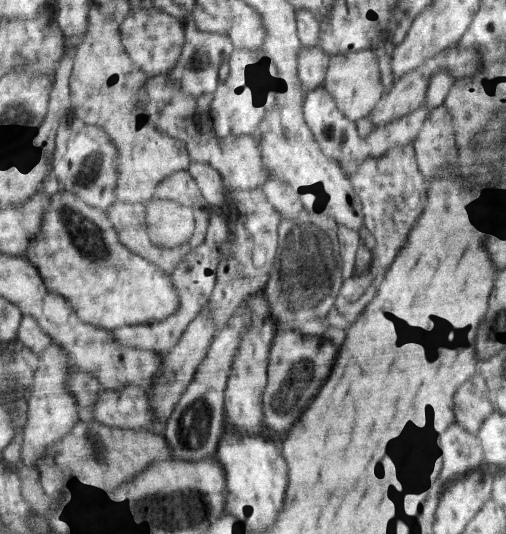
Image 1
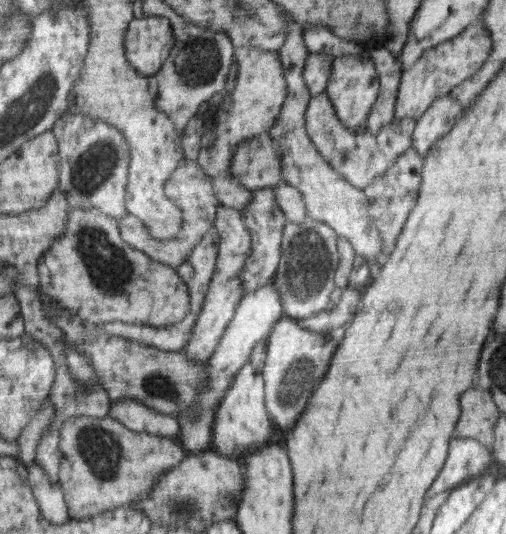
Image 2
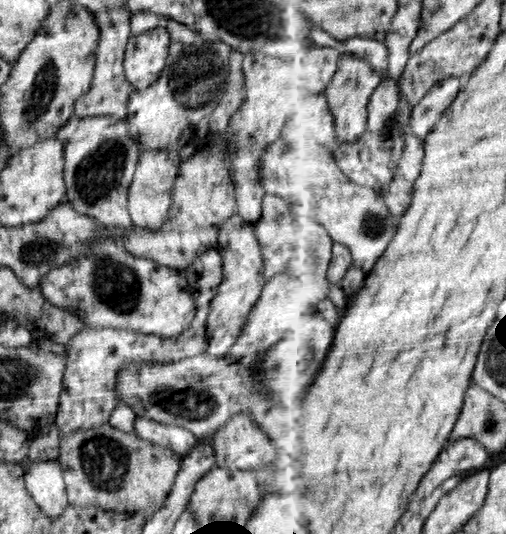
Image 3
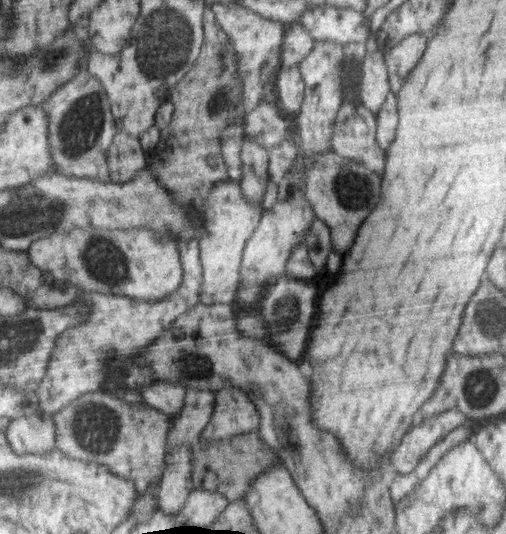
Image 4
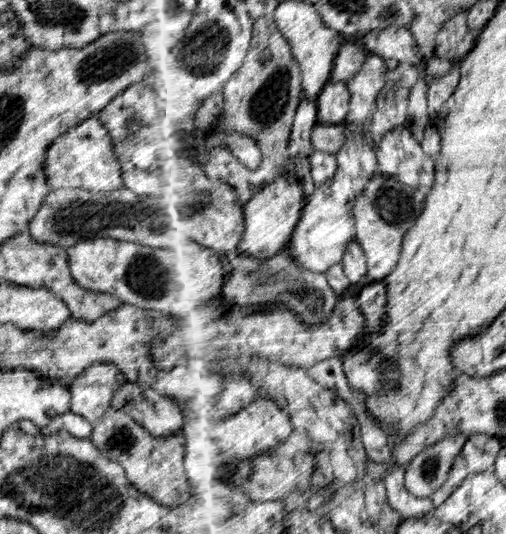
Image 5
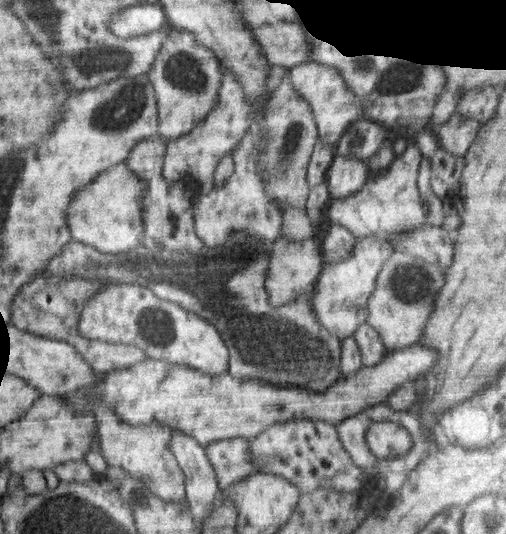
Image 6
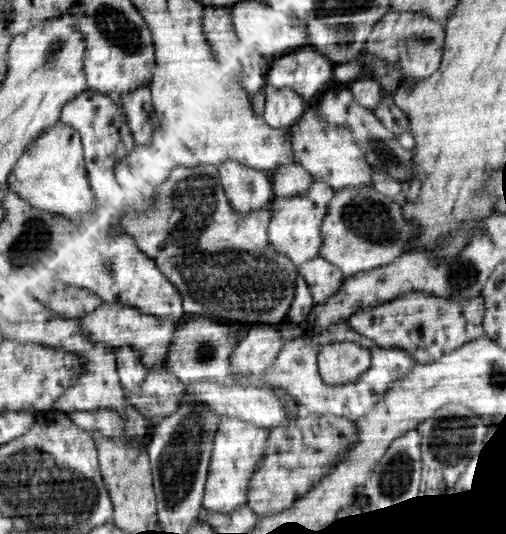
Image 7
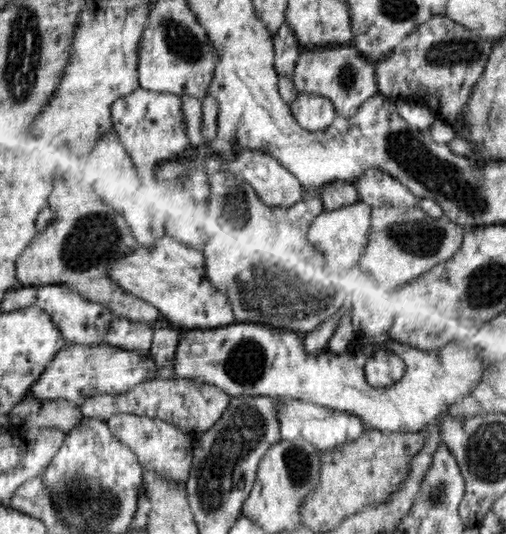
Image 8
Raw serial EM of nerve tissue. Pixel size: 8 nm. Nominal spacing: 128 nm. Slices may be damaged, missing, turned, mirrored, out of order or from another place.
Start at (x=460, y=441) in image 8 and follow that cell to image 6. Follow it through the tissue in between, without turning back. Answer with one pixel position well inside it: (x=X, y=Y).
(x=487, y=521)

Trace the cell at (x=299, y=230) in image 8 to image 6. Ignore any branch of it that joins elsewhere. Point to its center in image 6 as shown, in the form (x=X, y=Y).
(x=288, y=346)

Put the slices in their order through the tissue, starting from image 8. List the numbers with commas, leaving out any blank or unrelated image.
8, 7, 6, 5, 4, 3, 2, 1

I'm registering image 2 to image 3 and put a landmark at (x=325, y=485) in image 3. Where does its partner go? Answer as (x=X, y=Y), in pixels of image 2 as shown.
(x=326, y=493)

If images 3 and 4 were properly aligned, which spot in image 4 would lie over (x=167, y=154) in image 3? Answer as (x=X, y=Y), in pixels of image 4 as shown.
(x=140, y=114)

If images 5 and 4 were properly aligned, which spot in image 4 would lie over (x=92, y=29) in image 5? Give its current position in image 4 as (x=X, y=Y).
(x=40, y=23)

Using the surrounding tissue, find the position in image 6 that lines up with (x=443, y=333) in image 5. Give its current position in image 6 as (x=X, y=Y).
(x=451, y=403)

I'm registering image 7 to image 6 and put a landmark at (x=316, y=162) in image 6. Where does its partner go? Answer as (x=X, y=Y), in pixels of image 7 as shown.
(x=252, y=94)

